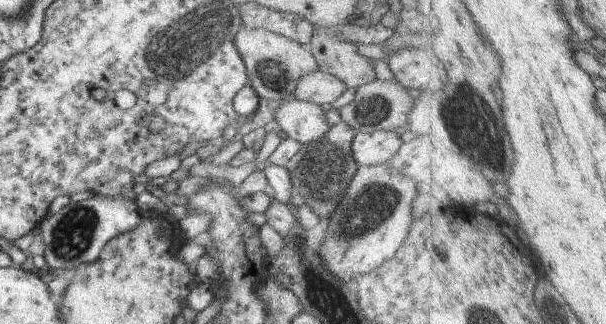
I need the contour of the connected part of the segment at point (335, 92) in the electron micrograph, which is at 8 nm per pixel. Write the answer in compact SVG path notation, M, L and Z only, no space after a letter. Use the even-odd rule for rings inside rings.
M315 71L299 78L291 97L320 107L323 104L331 105L346 89L343 80L322 71Z

